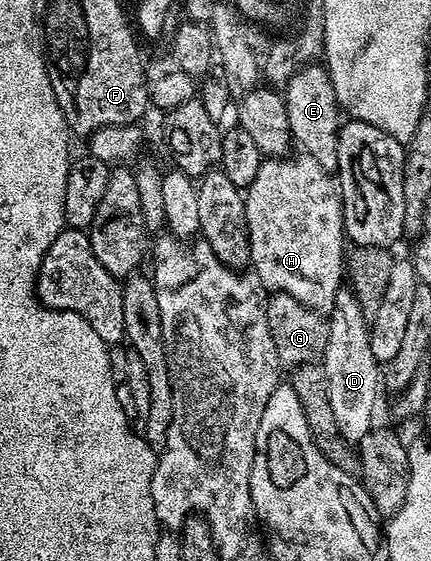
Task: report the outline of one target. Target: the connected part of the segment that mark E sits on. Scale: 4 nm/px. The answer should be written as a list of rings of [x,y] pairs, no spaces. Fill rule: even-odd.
[[[310,65],[300,68],[285,86],[285,100],[288,111],[288,121],[296,144],[306,154],[321,165],[328,173],[338,172],[338,137],[341,130],[341,108],[333,81],[329,77],[326,66]]]

